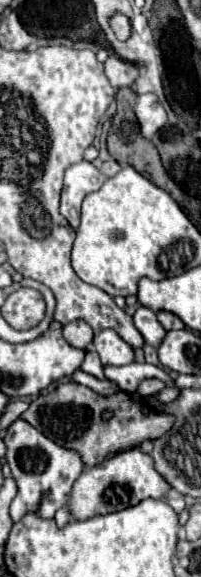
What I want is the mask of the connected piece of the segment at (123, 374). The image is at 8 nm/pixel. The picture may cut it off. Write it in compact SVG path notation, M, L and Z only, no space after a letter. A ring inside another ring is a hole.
M131 363L131 365L123 365L123 367L103 365L103 373L107 379L115 381L121 390L129 393L135 392L139 383L149 378L161 379L169 387L175 387L175 379L169 373L155 365L149 365L149 363Z

